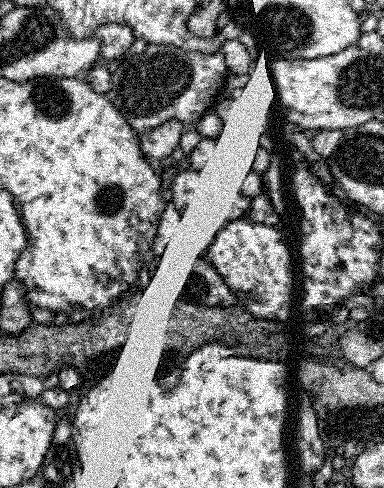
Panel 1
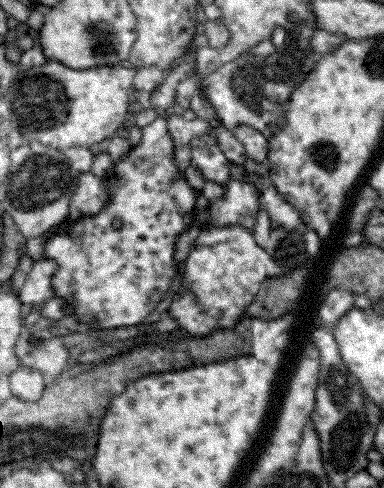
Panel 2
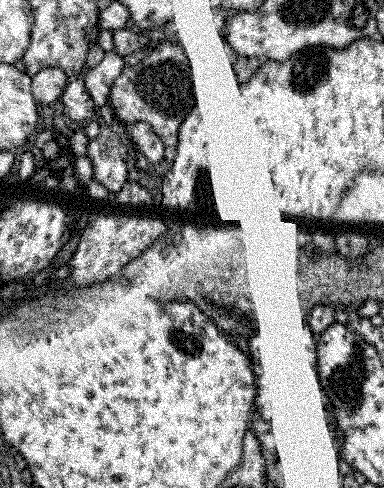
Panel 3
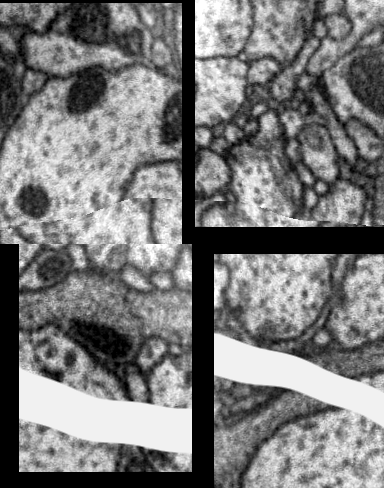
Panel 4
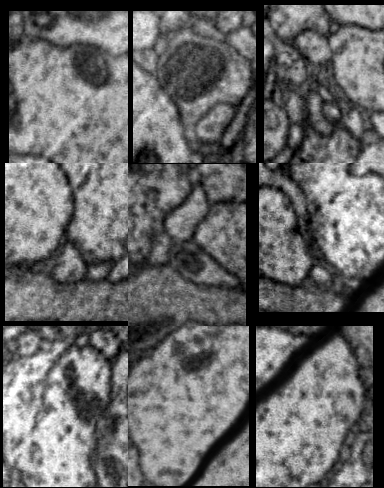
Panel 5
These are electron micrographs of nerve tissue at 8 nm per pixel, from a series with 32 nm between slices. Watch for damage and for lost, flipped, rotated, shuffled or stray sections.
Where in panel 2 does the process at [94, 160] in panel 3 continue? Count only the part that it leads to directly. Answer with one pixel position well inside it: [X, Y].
[206, 155]

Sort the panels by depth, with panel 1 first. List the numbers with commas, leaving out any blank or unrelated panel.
1, 2, 4, 5, 3

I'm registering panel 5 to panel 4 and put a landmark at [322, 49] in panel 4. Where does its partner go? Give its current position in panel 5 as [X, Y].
[251, 36]

